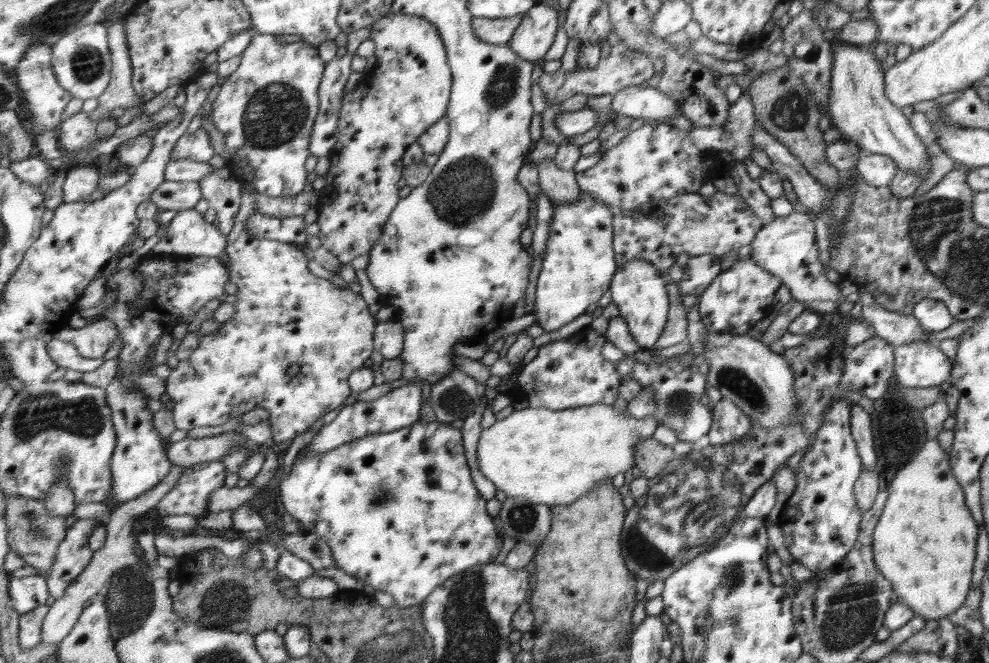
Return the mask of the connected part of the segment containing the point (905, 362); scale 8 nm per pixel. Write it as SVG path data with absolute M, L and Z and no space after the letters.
M932 342L895 347L894 380L902 387L928 388L948 380L954 362Z

